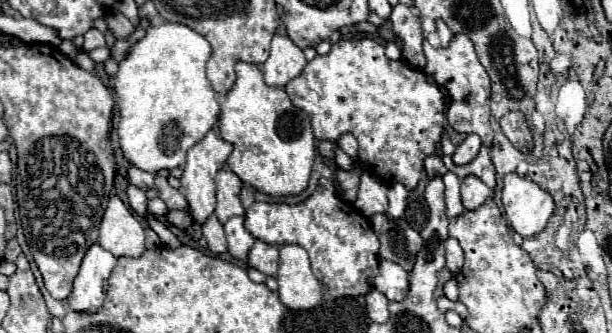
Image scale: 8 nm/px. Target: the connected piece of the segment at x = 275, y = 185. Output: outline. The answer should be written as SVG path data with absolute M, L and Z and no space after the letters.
M237 62L237 82L225 94L221 102L221 116L219 116L219 134L223 140L233 144L233 152L227 158L227 166L243 180L243 184L255 186L259 192L269 196L285 196L285 194L301 194L307 188L311 166L315 160L315 138L311 130L309 116L295 108L283 88L271 88L263 82L263 74L255 64Z

